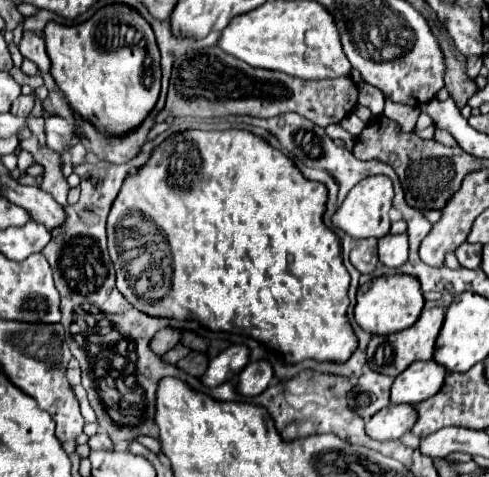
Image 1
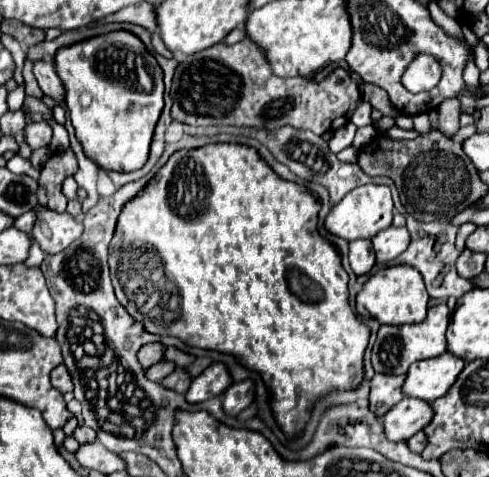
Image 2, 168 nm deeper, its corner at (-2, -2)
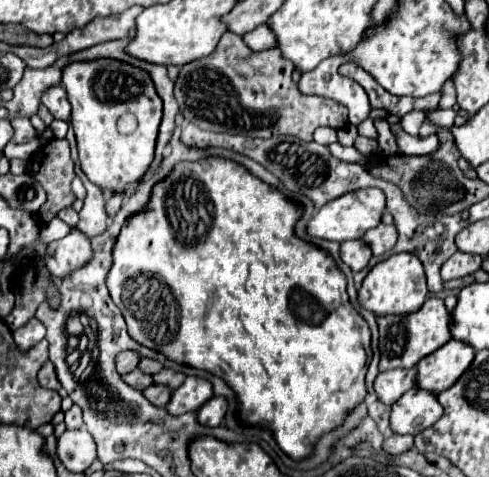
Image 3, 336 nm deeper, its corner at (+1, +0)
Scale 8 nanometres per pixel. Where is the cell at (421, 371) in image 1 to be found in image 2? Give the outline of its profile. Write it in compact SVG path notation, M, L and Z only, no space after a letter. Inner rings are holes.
M449 351L445 355L413 363L409 367L403 393L407 397L433 403L449 391L463 367L465 359L455 359L455 355L449 355Z

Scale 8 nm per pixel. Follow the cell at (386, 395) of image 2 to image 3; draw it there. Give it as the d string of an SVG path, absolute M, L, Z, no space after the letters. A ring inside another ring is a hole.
M392 369L378 373L374 381L374 391L378 395L378 401L382 401L384 405L392 405L410 387L414 387L414 377L416 369Z

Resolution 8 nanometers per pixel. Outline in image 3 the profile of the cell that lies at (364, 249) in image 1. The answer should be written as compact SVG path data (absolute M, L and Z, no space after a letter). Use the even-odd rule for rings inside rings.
M354 239L354 241L342 243L340 257L356 273L356 271L362 271L368 265L368 261L372 257L372 251L362 239Z

